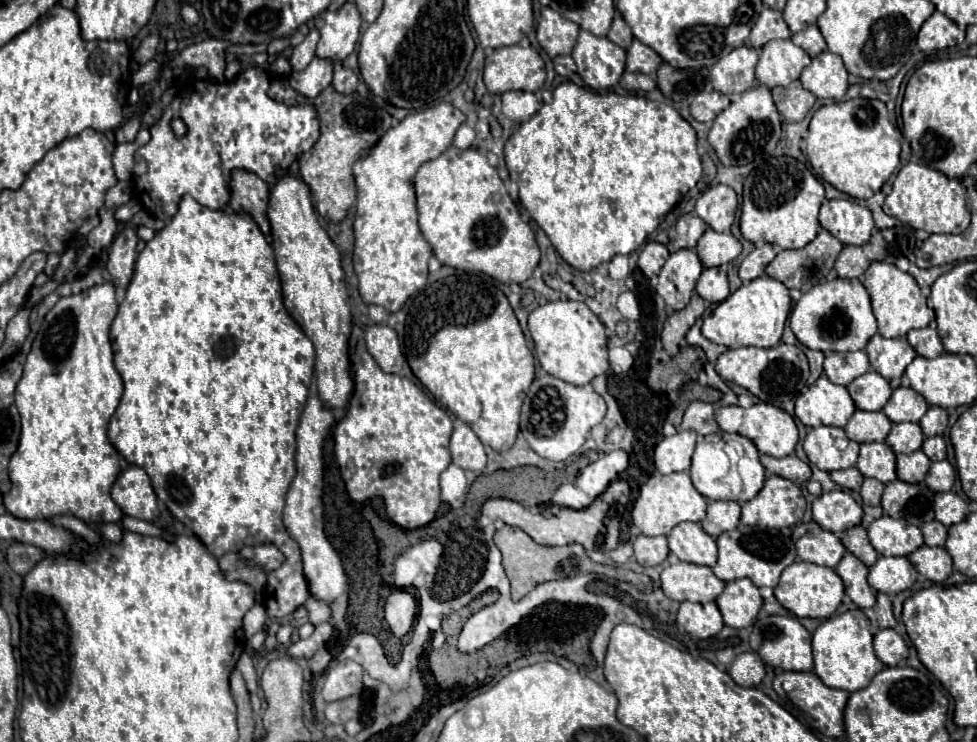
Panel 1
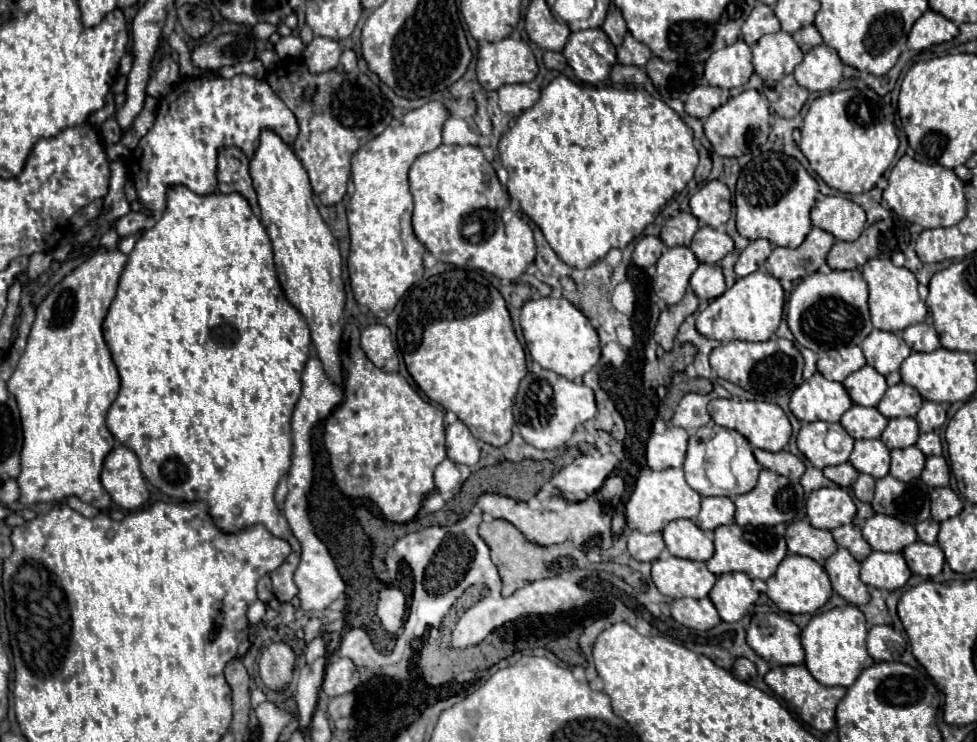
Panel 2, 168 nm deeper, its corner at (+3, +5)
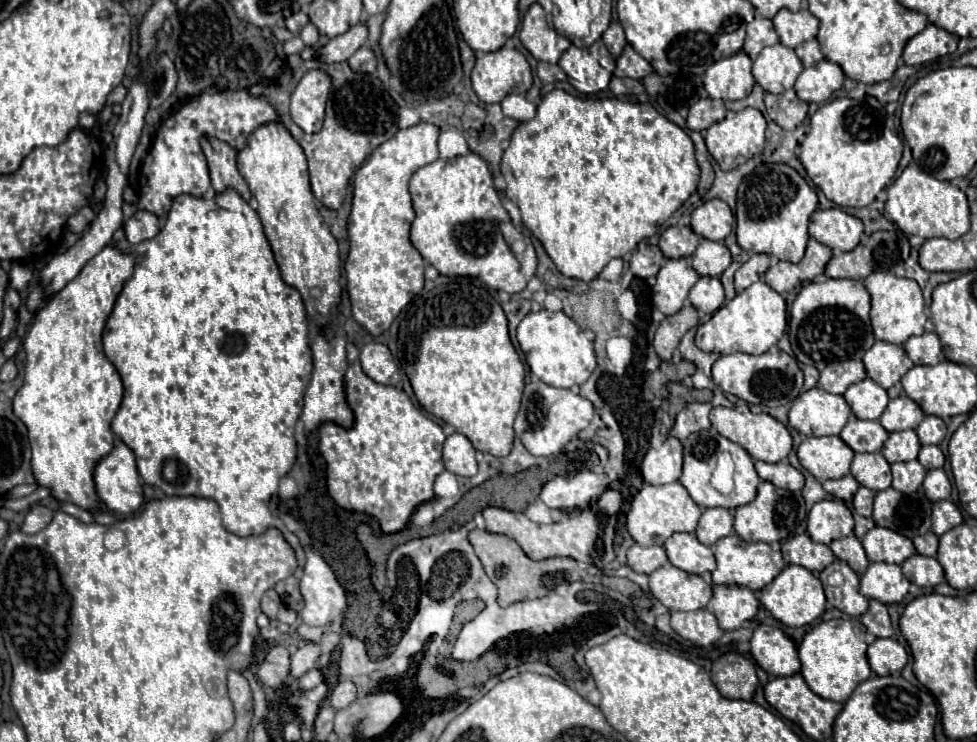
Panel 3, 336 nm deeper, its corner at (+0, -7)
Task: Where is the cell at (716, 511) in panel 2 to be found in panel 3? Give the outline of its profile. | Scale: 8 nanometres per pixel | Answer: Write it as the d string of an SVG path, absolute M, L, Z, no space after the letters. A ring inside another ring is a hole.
M706 508L702 512L702 518L698 522L696 528L696 536L702 544L712 546L716 544L720 538L728 536L732 532L732 514L726 508Z

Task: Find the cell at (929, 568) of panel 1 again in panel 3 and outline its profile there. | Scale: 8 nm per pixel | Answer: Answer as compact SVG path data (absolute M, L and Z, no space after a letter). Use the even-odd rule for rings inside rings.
M920 554L910 556L902 564L902 572L912 584L916 584L920 588L934 588L936 584L940 584L944 580L944 570L942 570L940 562L936 558L928 558L928 556L920 556Z

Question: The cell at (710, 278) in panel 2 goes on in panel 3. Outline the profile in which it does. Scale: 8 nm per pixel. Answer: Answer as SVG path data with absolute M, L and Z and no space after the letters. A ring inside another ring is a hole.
M700 278L690 288L690 302L704 314L714 314L724 304L724 288L720 278Z

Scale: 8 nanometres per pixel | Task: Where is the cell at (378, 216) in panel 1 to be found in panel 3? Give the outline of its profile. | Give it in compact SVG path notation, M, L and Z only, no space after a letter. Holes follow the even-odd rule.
M420 122L412 128L398 130L388 142L378 146L370 158L356 170L354 176L354 196L352 196L352 210L348 218L348 238L350 238L350 254L344 262L346 280L348 280L348 296L352 304L354 320L364 326L372 336L380 336L392 324L392 320L400 314L400 310L414 298L424 286L424 260L420 252L410 244L410 224L414 220L412 200L408 192L410 176L434 162L438 158L438 134L440 130L430 122Z

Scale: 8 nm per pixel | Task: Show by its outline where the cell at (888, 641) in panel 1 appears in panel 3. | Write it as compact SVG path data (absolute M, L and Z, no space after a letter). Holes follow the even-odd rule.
M876 638L868 646L866 656L872 672L878 676L888 676L892 672L898 672L908 662L906 650L892 638Z

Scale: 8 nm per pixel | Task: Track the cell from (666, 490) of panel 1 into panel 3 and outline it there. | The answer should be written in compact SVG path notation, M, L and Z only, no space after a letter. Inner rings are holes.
M670 482L664 486L644 484L642 490L632 498L626 528L636 544L662 546L664 540L670 538L674 532L694 532L698 526L700 514L702 514L702 508L690 498L688 490L680 482Z

